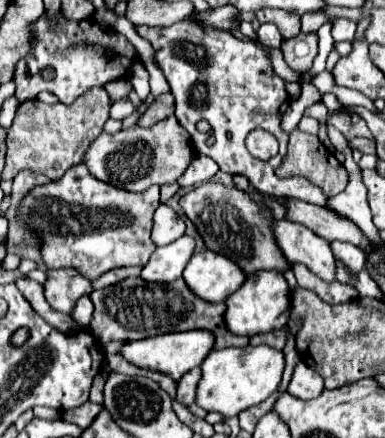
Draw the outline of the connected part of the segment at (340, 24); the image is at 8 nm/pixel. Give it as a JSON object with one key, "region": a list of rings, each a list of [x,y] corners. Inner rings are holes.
{"region":[[[337,18],[333,24],[333,38],[335,42],[351,41],[354,39],[354,34],[357,28],[357,23],[347,18]]]}

